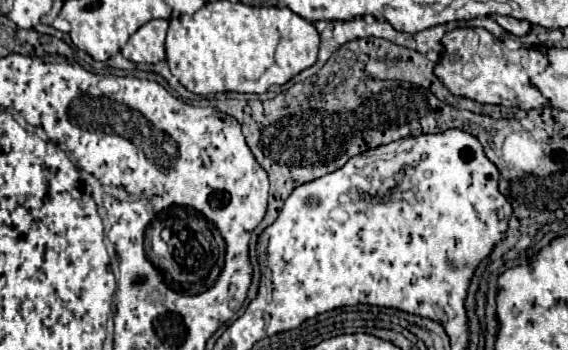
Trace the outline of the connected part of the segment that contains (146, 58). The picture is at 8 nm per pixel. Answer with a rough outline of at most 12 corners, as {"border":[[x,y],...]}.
{"border":[[167,20],[141,26],[121,54],[131,62],[165,58]]}

